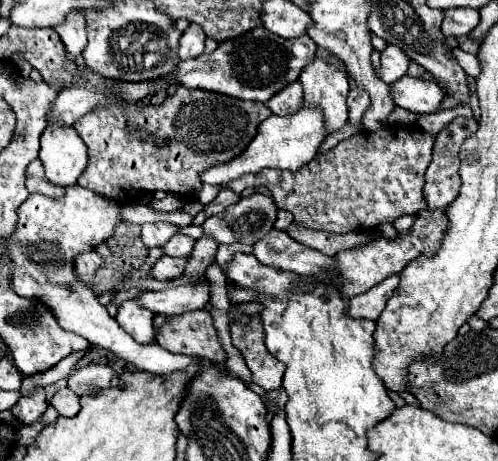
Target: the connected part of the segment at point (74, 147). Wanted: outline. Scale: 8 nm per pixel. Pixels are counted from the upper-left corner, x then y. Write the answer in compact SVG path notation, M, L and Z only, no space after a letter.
M46 127L42 133L40 161L52 185L74 185L88 165L88 147L70 127Z

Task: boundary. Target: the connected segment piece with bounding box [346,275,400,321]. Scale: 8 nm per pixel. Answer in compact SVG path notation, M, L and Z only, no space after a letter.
M392 275L384 283L378 283L376 287L372 287L370 291L352 297L348 307L346 307L348 309L346 315L352 315L356 319L372 319L372 321L376 321L380 317L380 313L384 311L386 301L390 299L394 289L398 287L398 281L400 281L400 277Z

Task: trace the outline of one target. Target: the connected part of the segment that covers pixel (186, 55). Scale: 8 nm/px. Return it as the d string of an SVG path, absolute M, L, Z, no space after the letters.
M190 23L190 27L180 37L180 59L192 59L204 51L204 31L198 23Z

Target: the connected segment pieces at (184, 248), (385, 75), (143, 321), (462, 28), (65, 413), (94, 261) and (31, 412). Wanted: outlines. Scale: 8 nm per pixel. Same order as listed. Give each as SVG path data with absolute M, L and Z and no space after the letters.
M176 233L162 249L164 249L164 255L170 255L170 257L188 257L192 247L194 247L194 239L192 237Z
M388 45L384 49L384 65L380 67L380 79L384 79L384 83L396 83L400 77L406 75L410 59L404 55L404 51L400 51L398 47Z
M134 299L124 301L118 307L118 315L116 315L116 321L120 323L120 327L124 327L124 331L128 331L138 343L154 341L152 319L154 319L154 315L150 311L144 311L142 307L138 307Z
M444 9L442 33L446 37L464 37L480 23L476 9Z
M64 387L56 391L56 395L50 399L50 405L56 407L56 411L62 417L74 417L80 411L80 397L74 391L70 391L68 387Z
M88 251L88 253L80 253L76 259L74 259L74 267L76 267L76 273L78 275L92 275L96 273L96 269L102 265L102 257L96 253L96 251Z
M38 387L32 395L24 395L20 397L20 401L12 407L12 413L18 421L30 425L34 421L38 421L38 417L46 411L48 403L46 403L46 391L42 387Z

